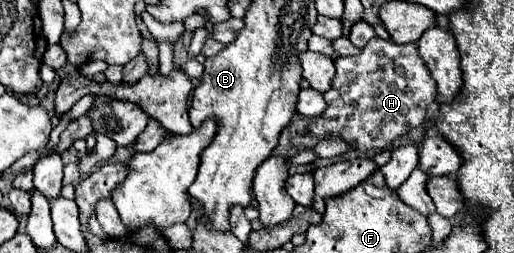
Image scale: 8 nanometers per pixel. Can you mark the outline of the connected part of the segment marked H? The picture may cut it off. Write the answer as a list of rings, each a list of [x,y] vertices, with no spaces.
[[[373,37],[361,53],[335,59],[335,69],[331,89],[323,95],[327,101],[327,113],[323,113],[323,117],[313,117],[307,123],[307,131],[315,139],[341,139],[357,151],[381,151],[407,131],[419,127],[427,117],[429,105],[437,99],[437,85],[429,77],[423,59],[419,59],[415,43],[397,45],[391,39]]]

